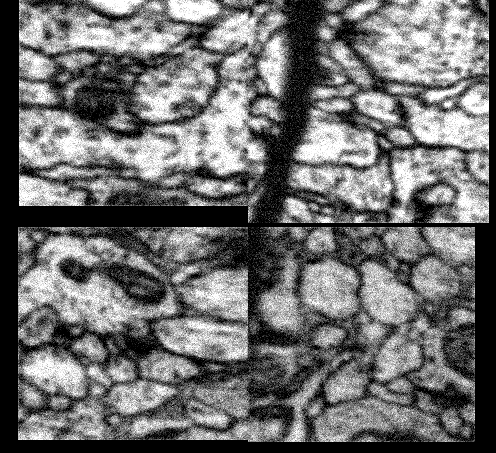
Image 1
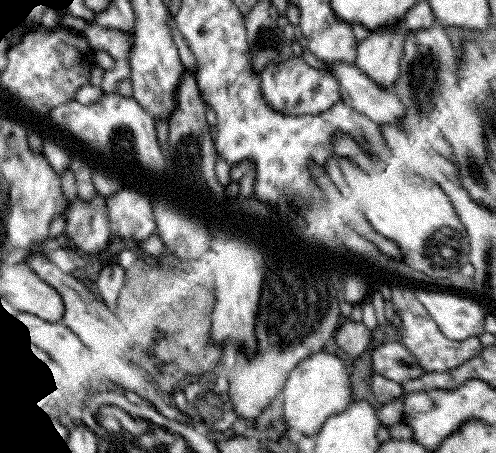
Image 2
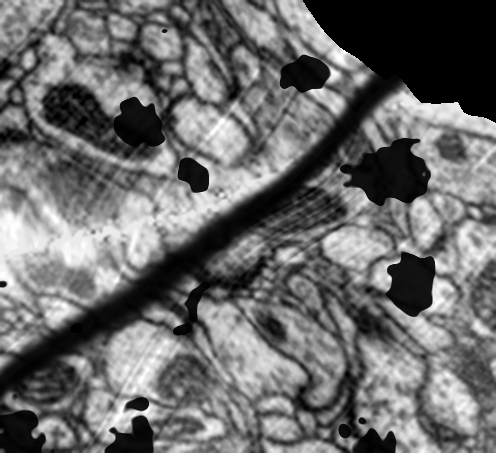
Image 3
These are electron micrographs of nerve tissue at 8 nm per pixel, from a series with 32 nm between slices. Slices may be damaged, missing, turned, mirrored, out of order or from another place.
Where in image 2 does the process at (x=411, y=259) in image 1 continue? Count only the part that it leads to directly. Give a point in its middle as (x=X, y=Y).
(x=436, y=413)

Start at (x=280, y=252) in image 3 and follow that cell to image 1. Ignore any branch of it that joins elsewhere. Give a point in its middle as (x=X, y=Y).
(x=322, y=240)

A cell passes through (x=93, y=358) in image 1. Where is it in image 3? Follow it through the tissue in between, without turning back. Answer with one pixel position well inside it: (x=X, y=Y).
(x=121, y=26)

